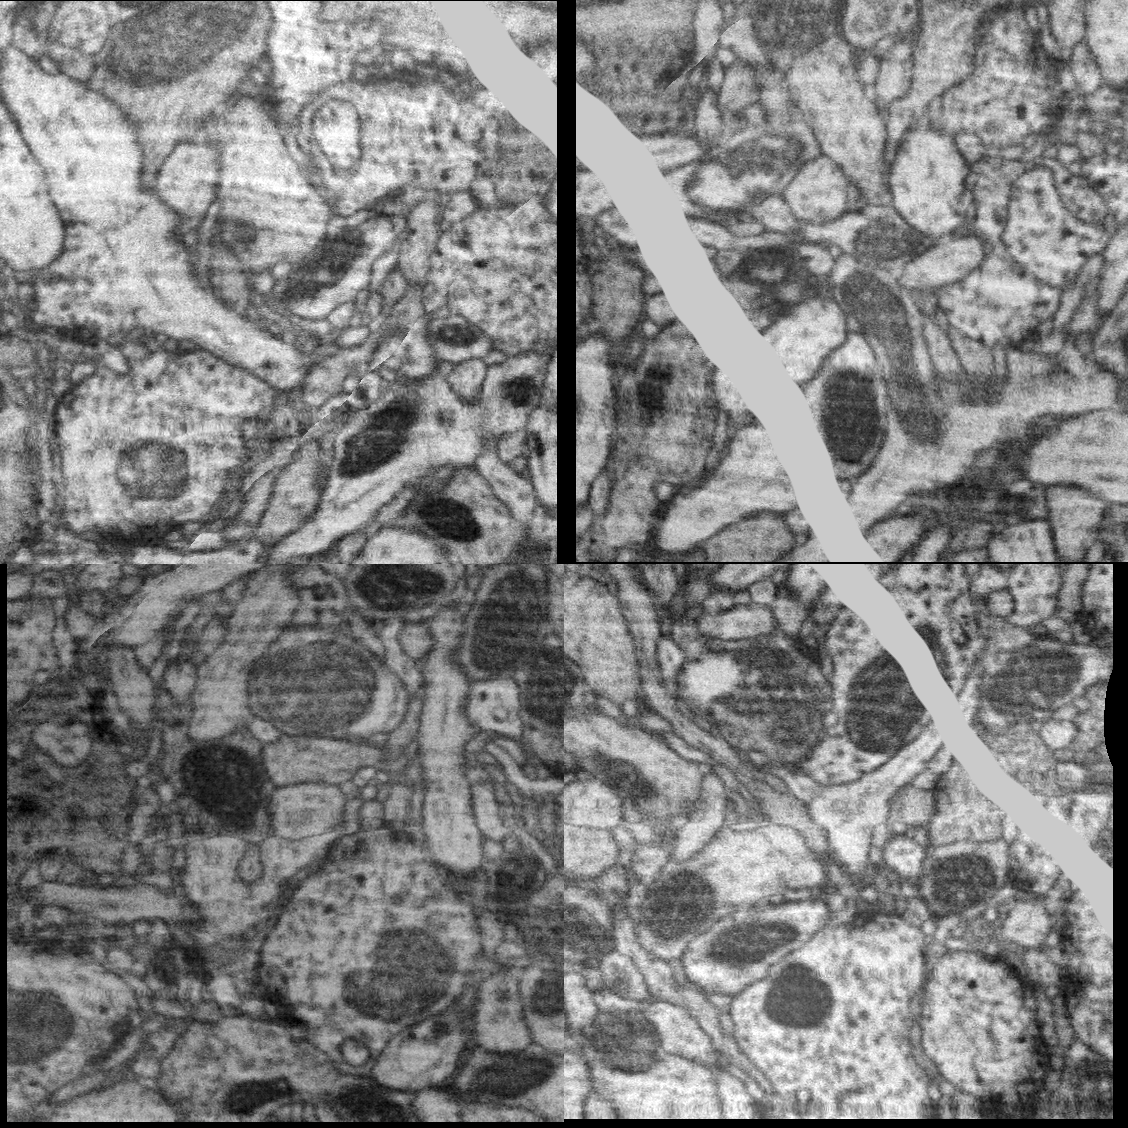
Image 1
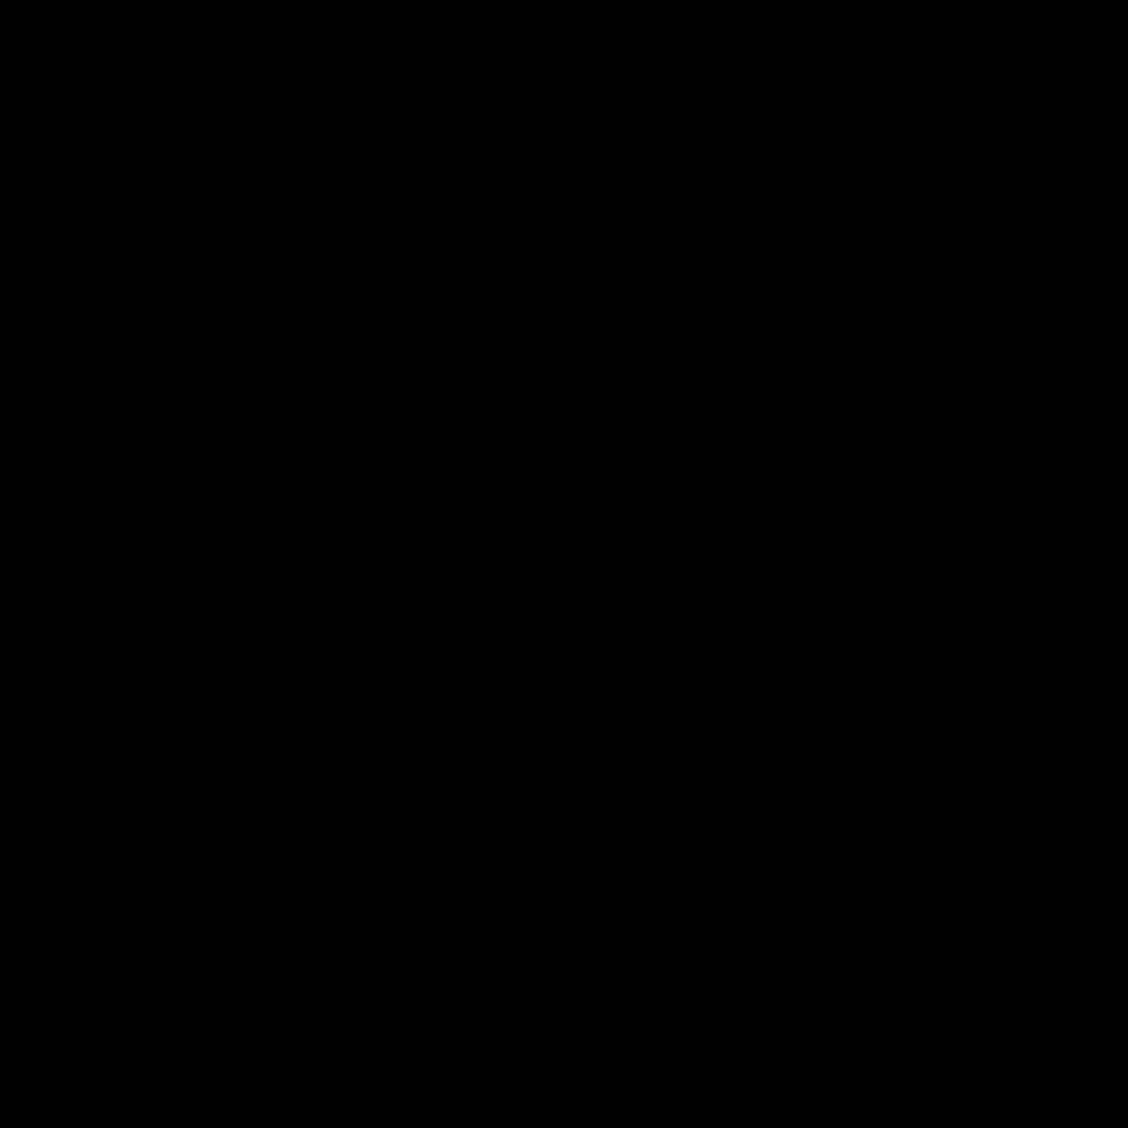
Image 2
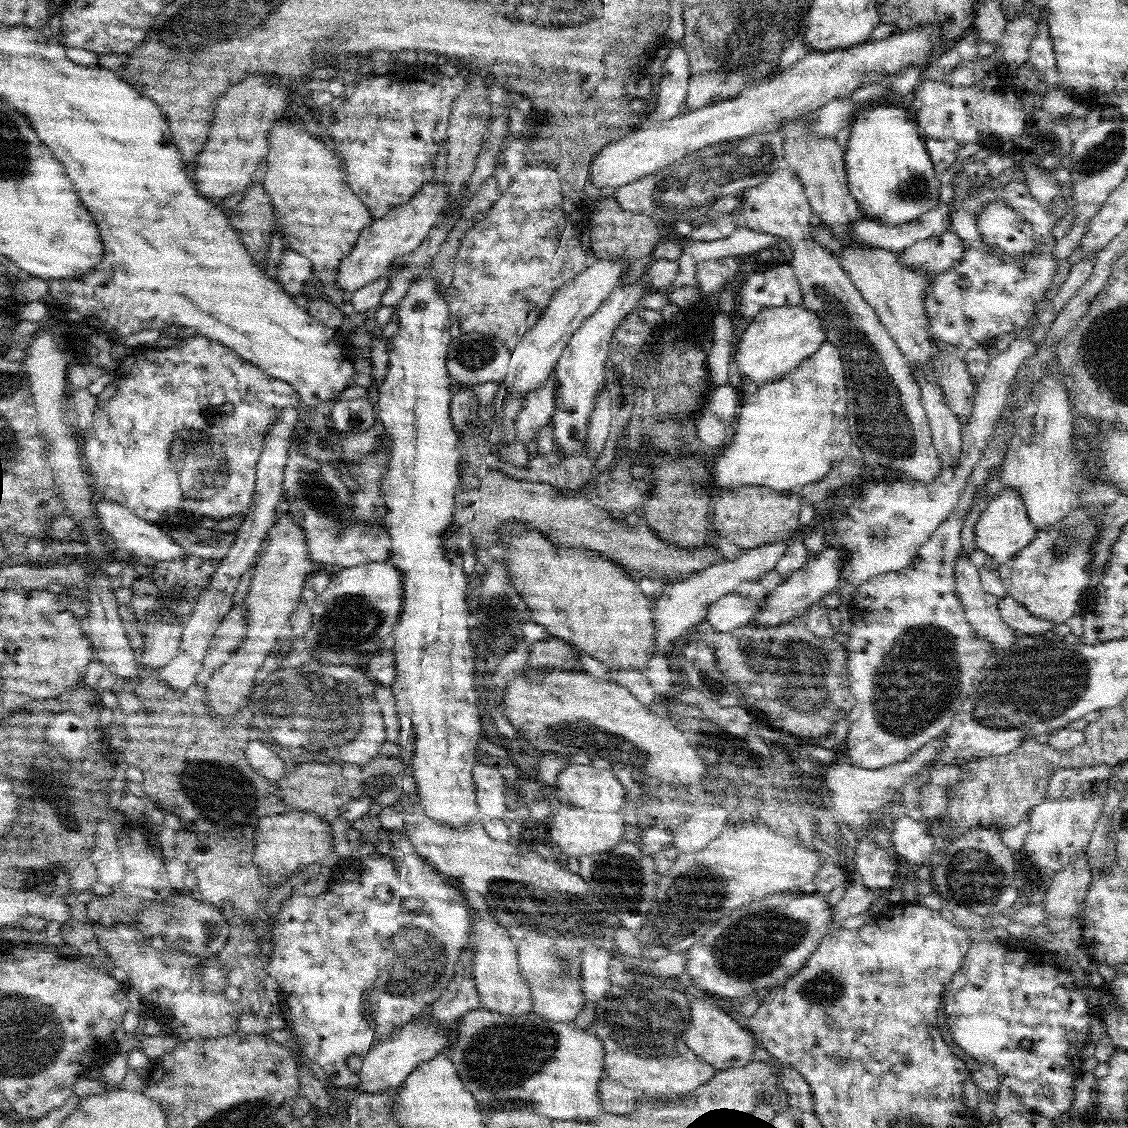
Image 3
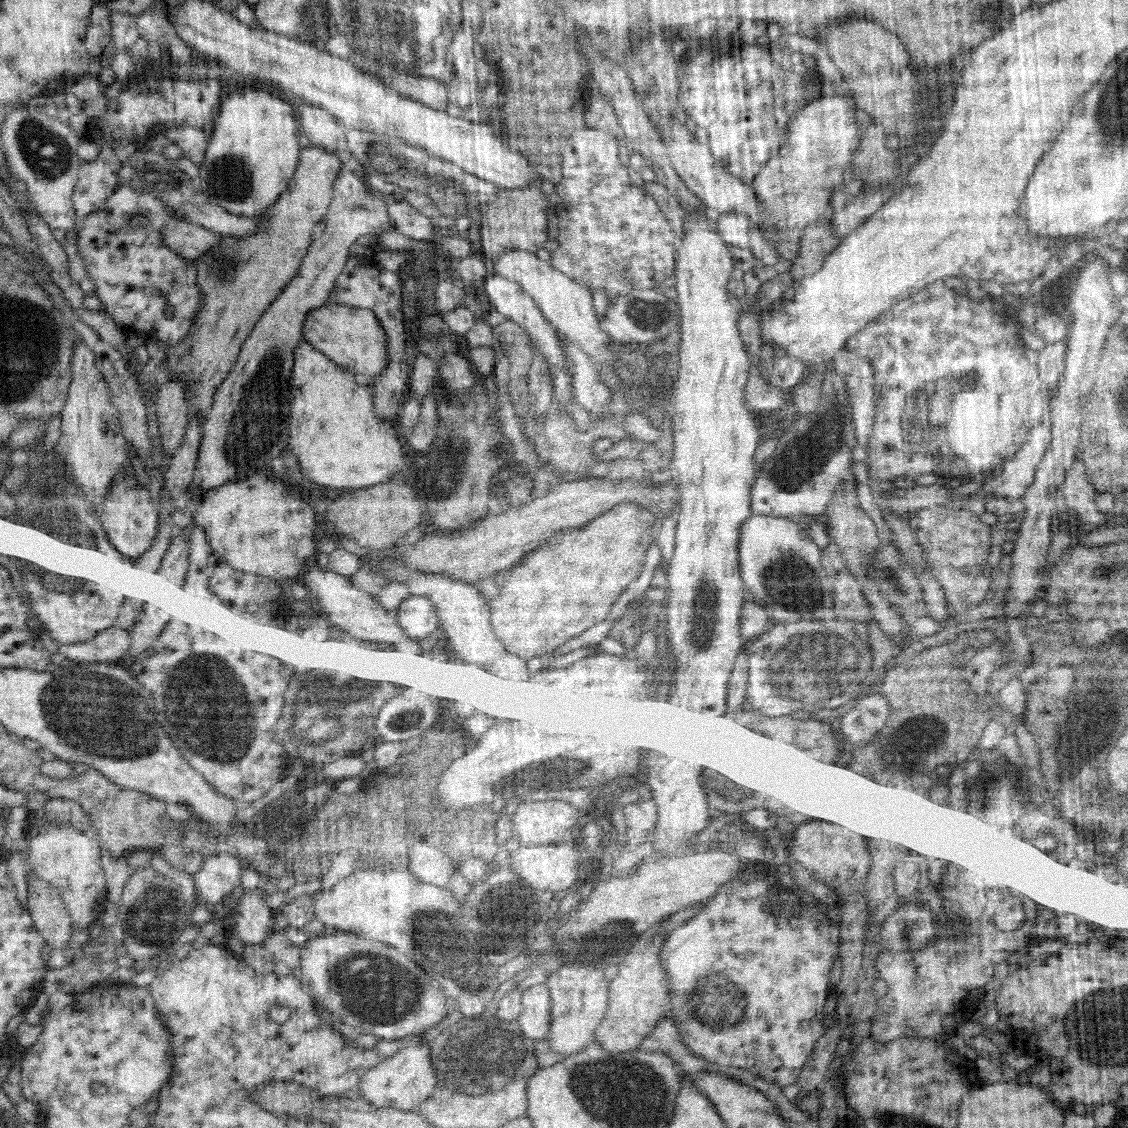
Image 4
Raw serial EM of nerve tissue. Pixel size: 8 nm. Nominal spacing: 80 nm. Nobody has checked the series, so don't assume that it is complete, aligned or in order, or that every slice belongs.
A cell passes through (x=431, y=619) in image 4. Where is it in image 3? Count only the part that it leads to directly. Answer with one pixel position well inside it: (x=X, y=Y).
(x=731, y=612)

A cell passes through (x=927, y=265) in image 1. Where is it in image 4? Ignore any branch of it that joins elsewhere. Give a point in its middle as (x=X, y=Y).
(x=188, y=241)

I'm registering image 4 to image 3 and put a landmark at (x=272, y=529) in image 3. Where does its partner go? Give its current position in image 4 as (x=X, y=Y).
(x=860, y=483)

